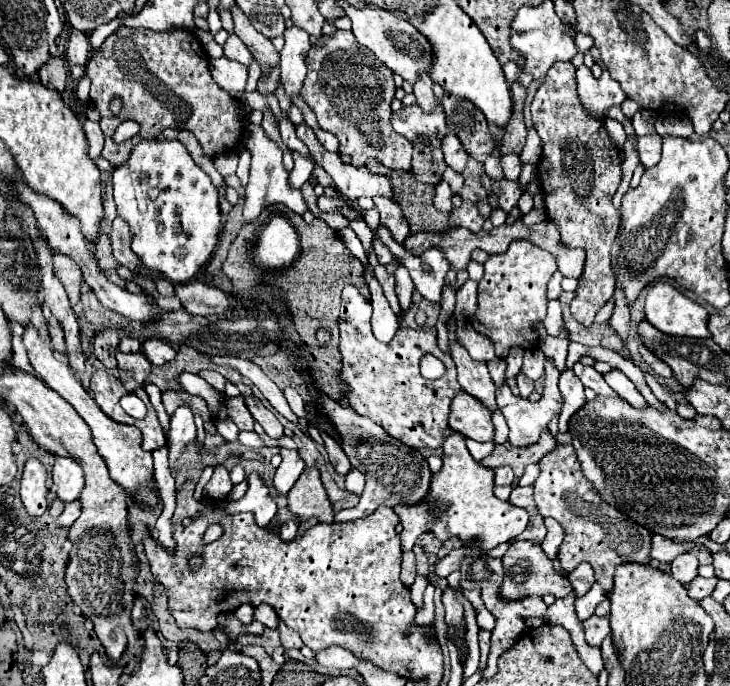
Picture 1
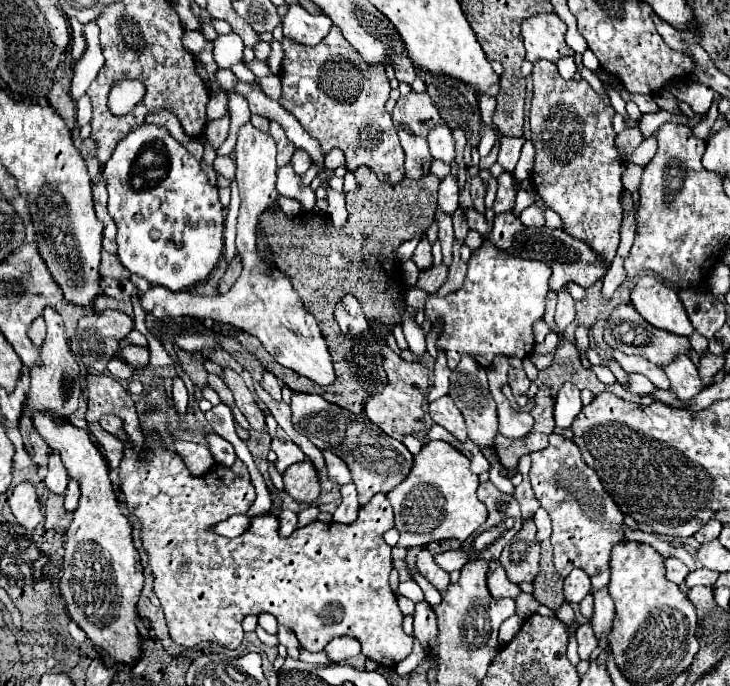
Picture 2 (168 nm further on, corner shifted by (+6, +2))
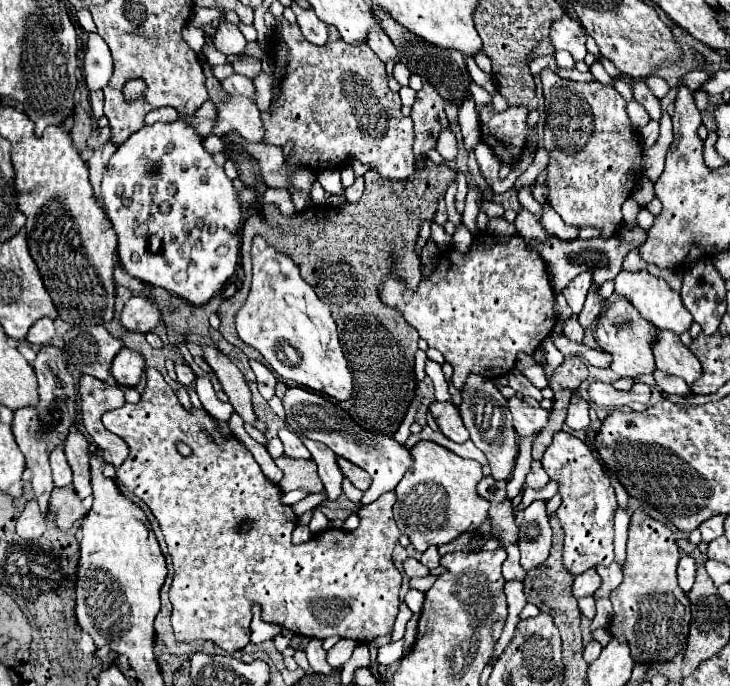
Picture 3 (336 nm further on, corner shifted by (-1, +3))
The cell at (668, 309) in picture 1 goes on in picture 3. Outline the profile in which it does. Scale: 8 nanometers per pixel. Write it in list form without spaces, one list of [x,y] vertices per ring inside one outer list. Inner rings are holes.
[[[623,270],[623,272],[619,272],[615,278],[615,292],[619,296],[625,296],[639,310],[639,314],[659,330],[671,330],[675,334],[683,334],[693,324],[693,318],[685,310],[679,292],[671,290],[665,280],[651,276],[647,270],[639,270],[639,272]]]

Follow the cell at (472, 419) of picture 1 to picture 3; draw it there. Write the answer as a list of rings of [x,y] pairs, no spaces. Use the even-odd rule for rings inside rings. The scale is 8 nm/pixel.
[[[433,402],[433,406],[429,406],[431,416],[435,418],[435,422],[439,424],[441,432],[453,440],[453,442],[465,442],[469,440],[469,432],[459,416],[459,410],[449,404],[449,402]]]

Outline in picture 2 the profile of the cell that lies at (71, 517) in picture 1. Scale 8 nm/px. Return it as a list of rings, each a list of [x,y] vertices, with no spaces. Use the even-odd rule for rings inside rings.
[[[70,481],[68,483],[68,489],[66,489],[66,495],[64,495],[64,507],[66,507],[66,511],[76,511],[78,497],[80,497],[78,483],[76,481]]]

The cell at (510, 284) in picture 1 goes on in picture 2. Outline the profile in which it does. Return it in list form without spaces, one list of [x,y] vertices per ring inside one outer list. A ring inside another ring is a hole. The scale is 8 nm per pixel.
[[[482,243],[468,261],[464,285],[446,297],[430,295],[426,299],[426,317],[444,323],[436,347],[446,351],[448,367],[454,369],[462,355],[472,355],[482,367],[490,367],[496,355],[528,357],[534,349],[532,325],[544,315],[548,281],[550,265],[546,261],[510,257],[510,253],[494,249],[492,243]]]

